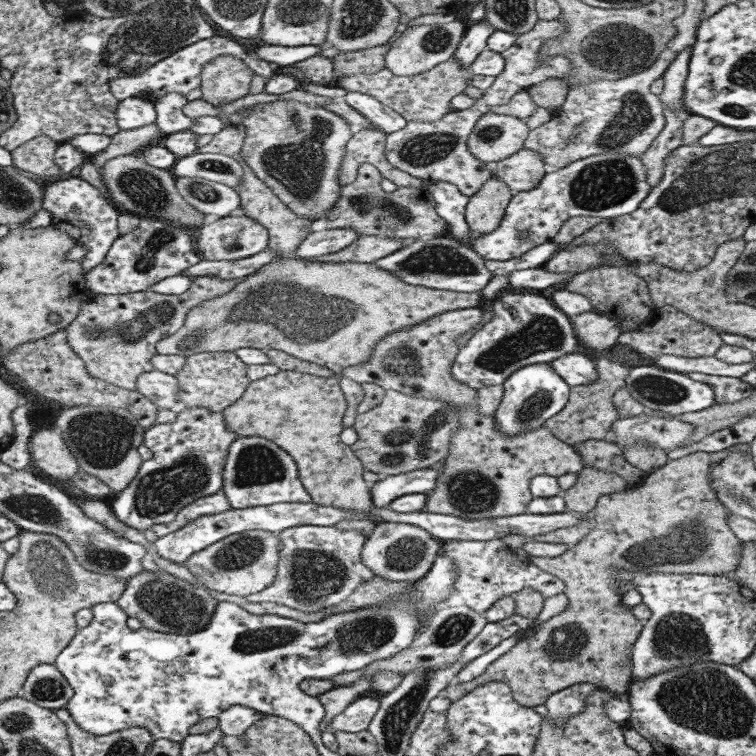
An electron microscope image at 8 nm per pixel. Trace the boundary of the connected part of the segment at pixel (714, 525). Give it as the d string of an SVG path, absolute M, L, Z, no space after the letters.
M750 443L738 444L733 447L726 448L720 452L693 452L692 454L687 454L686 456L670 459L664 466L659 469L655 469L649 472L648 475L636 486L628 488L625 491L605 494L597 498L596 506L593 508L593 519L596 521L596 528L592 528L590 532L585 536L584 540L570 546L564 554L560 556L555 556L555 559L550 559L546 557L535 557L529 555L529 563L540 570L551 573L553 576L559 577L560 580L566 584L566 590L564 590L564 595L568 597L570 601L567 611L562 611L559 615L553 616L538 626L533 627L533 635L526 636L522 638L516 646L512 647L506 654L499 657L493 663L488 665L485 673L473 678L472 681L457 683L455 681L449 684L444 690L442 690L442 695L448 698L452 702L460 700L468 692L478 688L480 685L489 683L492 681L500 681L502 683L508 684L512 689L512 695L514 696L514 701L516 703L523 705L525 708L532 708L540 705L544 705L546 700L555 692L562 690L563 688L571 687L572 685L578 683L592 683L596 684L599 688L606 688L612 693L626 693L629 690L629 683L631 680L631 670L632 670L632 647L636 640L640 636L645 624L643 620L636 618L633 612L624 608L622 604L622 596L618 594L619 587L622 584L618 584L616 576L614 576L614 571L630 571L630 573L703 573L704 575L726 575L732 574L738 565L740 565L741 550L743 549L744 541L735 536L731 531L731 528L727 525L727 516L729 514L727 508L717 499L715 489L711 487L711 474L709 472L713 469L714 465L717 465L722 459L727 459L732 451L738 449L739 451L746 451L750 455Z

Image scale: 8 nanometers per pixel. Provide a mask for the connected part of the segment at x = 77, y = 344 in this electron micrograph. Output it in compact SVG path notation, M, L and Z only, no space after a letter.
M195 277L190 288L180 295L154 293L151 290L124 295L93 295L65 328L67 343L80 356L85 368L94 378L134 391L138 376L154 368L150 360L157 353L156 343L180 330L184 326L188 311L206 300L230 292L244 279Z

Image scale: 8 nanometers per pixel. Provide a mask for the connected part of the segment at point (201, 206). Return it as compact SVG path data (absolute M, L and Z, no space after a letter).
M175 177L178 192L202 214L214 214L220 218L229 216L240 207L237 189L201 178Z

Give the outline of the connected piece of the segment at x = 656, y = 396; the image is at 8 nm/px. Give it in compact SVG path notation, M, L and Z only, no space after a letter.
M638 366L631 368L625 378L625 386L630 396L646 410L661 410L671 416L691 413L711 407L715 400L715 392L711 385L692 380L684 373L672 372L656 366Z

